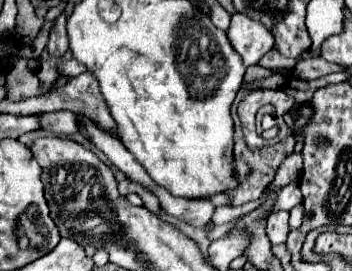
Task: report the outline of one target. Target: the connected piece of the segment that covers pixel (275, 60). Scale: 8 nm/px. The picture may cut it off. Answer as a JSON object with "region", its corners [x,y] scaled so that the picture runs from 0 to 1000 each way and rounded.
{"region":[[[767,181],[756,196],[756,210],[739,218],[739,240],[744,247],[767,247],[767,255],[784,255],[784,247],[830,247],[835,240],[835,218],[818,218],[818,210],[801,210],[784,181]]]}

